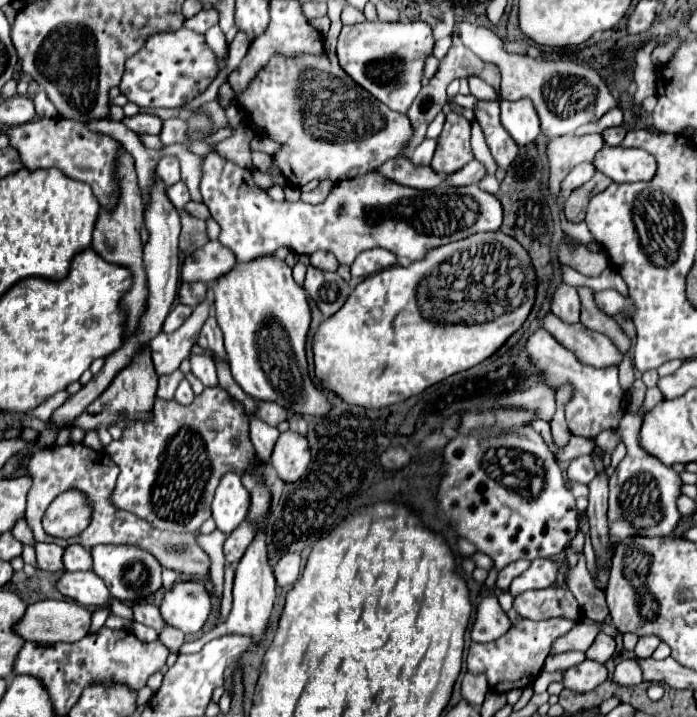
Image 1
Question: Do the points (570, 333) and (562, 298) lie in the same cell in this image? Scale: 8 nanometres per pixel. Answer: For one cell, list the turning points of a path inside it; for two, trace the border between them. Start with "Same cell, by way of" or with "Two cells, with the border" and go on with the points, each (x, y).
Two cells, with the border (551, 312), (553, 312), (555, 316), (558, 316), (558, 319), (561, 319), (563, 320), (563, 322), (566, 323), (577, 323), (580, 321)

